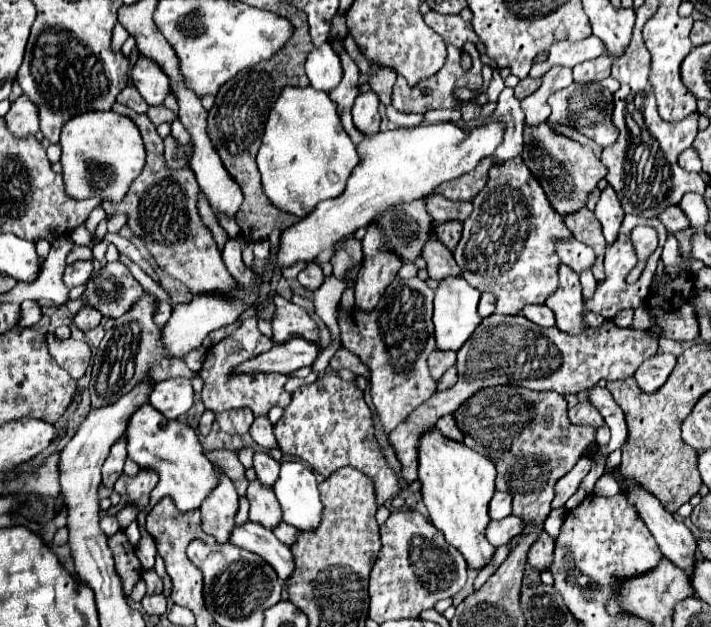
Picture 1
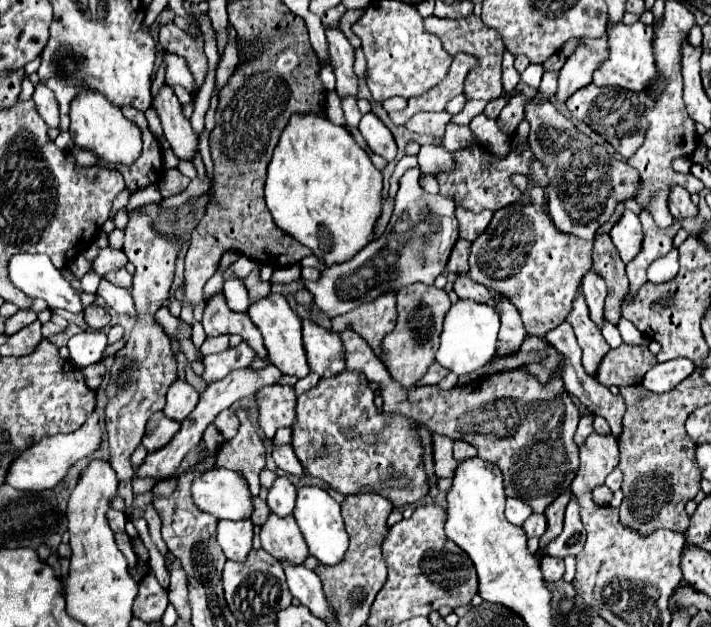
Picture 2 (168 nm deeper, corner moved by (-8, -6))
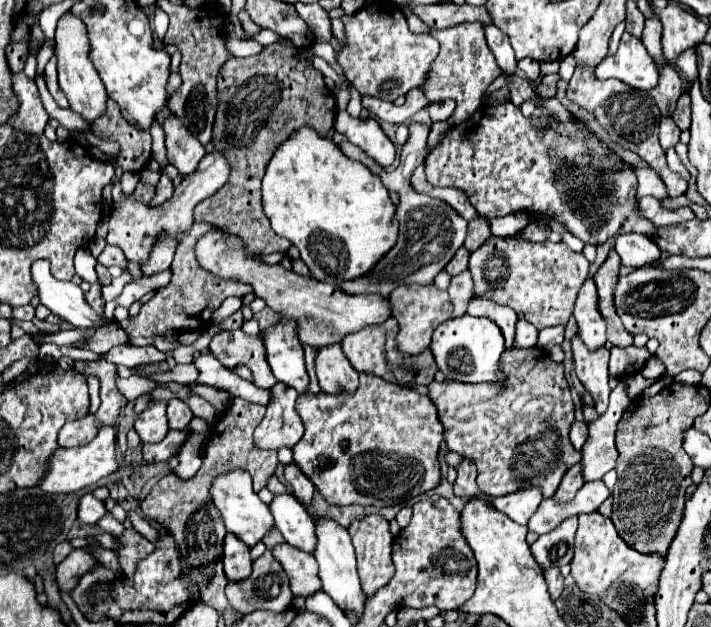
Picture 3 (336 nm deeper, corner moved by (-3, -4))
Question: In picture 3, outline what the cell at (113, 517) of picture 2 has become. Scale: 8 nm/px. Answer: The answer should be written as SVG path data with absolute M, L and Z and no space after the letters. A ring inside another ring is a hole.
M85 494L79 500L79 508L77 508L77 518L85 524L97 524L99 518L103 518L105 514L105 504L101 500L97 500L93 494Z

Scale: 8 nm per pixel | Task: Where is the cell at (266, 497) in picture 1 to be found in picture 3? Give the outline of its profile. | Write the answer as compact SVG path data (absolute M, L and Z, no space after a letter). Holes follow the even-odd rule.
M279 544L273 548L273 556L281 562L291 580L293 598L307 598L309 594L321 590L321 580L317 576L317 560L311 554L303 554L303 550L297 550L289 544Z

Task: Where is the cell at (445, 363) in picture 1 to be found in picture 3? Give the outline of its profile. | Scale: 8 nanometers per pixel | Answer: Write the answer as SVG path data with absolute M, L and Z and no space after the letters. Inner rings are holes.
M389 318L381 326L367 326L367 328L359 330L357 334L349 334L341 342L343 352L357 372L375 374L387 382L401 384L405 388L429 386L429 382L433 382L433 376L437 372L437 364L435 364L431 350L427 348L421 354L401 354L397 350L397 330L399 330L399 324L393 318Z

